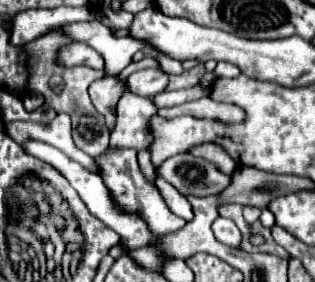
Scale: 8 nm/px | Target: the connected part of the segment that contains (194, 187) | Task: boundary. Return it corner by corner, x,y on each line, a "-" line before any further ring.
192,154
170,156
156,168
156,172
174,188
178,188
184,196
220,194
230,184
230,176
218,172
212,164
204,162
202,170
202,166
198,166
198,160

